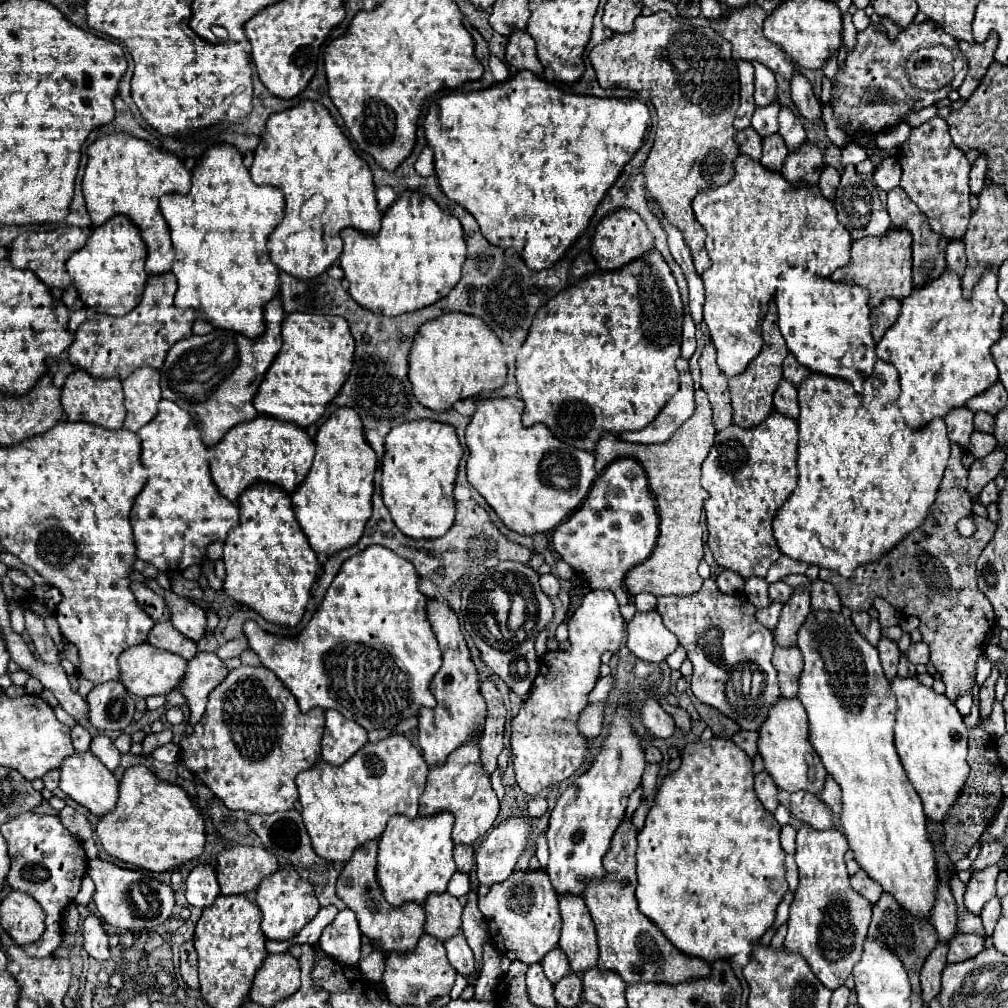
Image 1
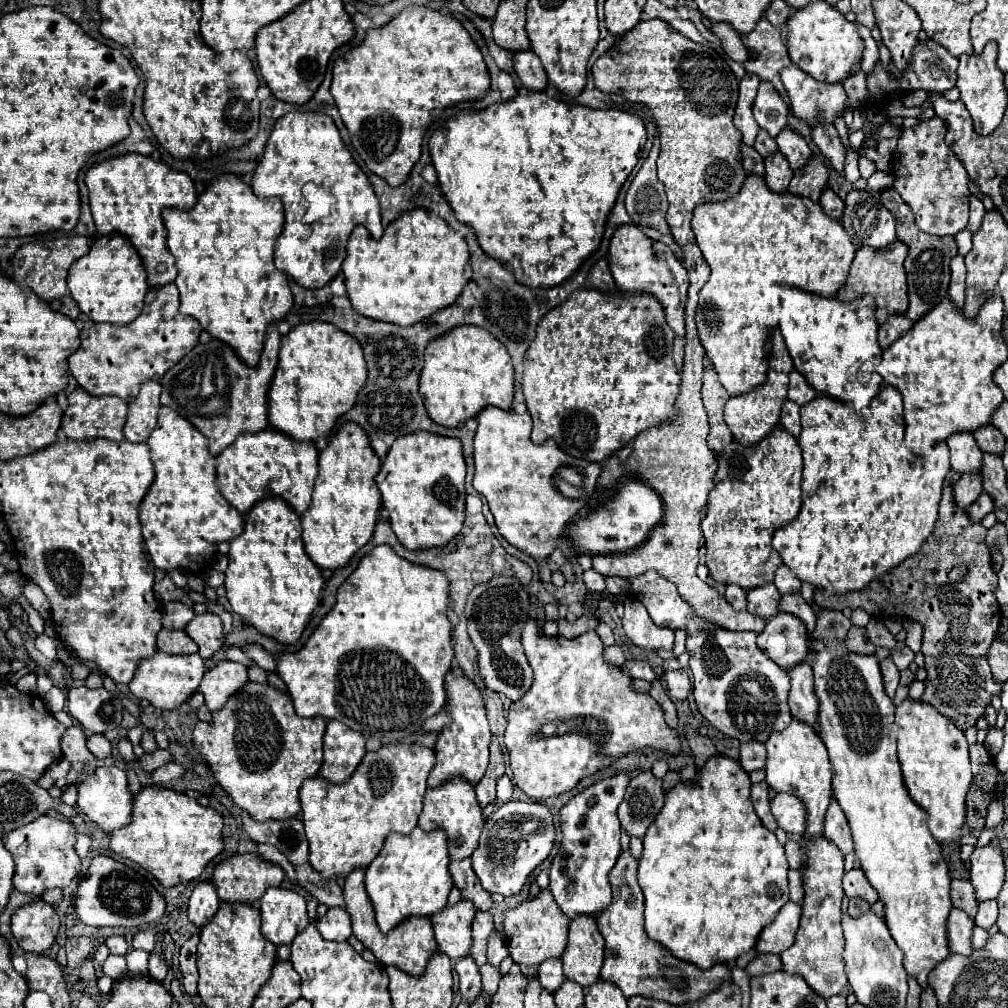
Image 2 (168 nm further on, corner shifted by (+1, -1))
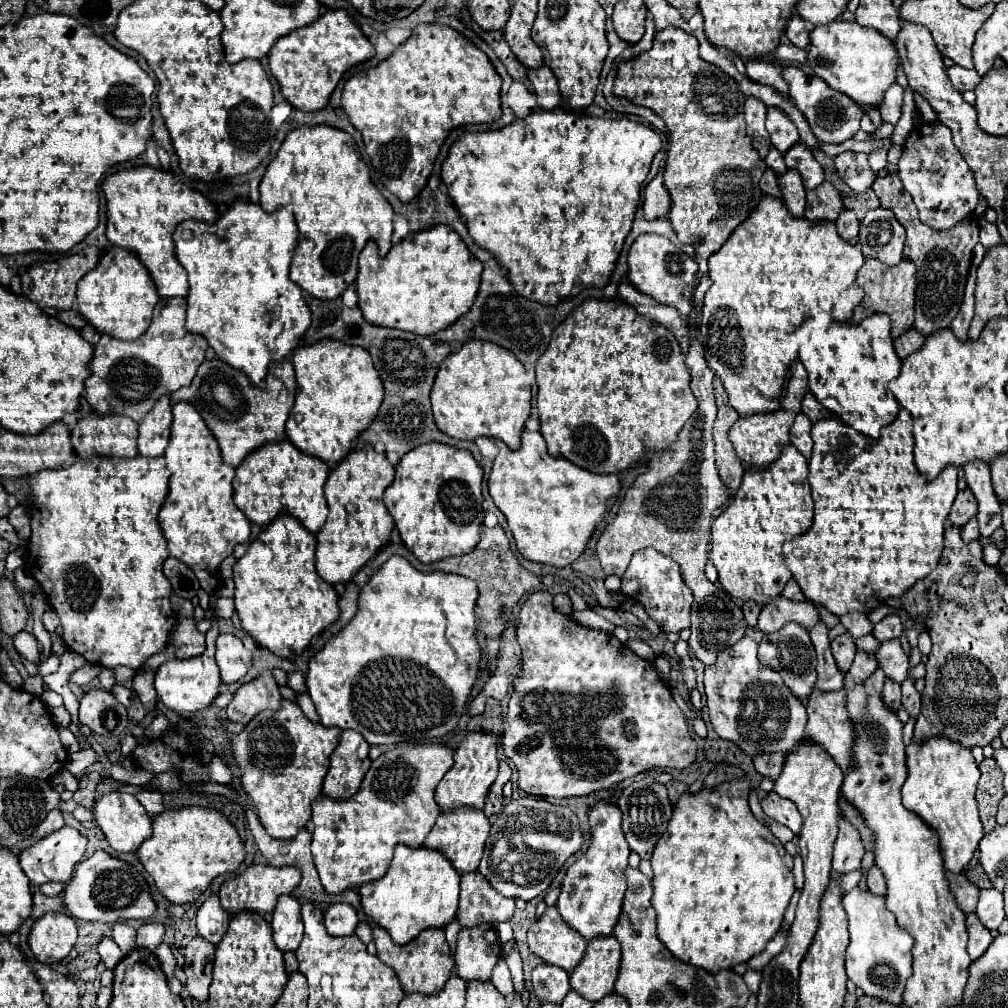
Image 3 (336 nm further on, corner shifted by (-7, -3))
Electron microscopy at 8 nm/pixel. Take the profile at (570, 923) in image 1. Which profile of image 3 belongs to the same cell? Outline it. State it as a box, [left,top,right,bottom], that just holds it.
[571,936,621,1002]

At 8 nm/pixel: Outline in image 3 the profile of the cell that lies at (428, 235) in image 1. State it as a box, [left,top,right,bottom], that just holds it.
[357,224,481,334]

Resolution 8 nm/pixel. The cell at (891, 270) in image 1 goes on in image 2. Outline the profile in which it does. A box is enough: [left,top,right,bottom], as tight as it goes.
[837,242,907,324]

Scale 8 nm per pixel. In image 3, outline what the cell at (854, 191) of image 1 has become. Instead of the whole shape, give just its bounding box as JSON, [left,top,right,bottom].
[859,208,905,266]

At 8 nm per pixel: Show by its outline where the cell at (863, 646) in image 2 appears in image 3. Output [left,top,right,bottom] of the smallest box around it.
[847,650,877,688]

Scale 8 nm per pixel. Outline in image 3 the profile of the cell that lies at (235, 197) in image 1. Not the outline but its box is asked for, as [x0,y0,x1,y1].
[173,198,311,386]

